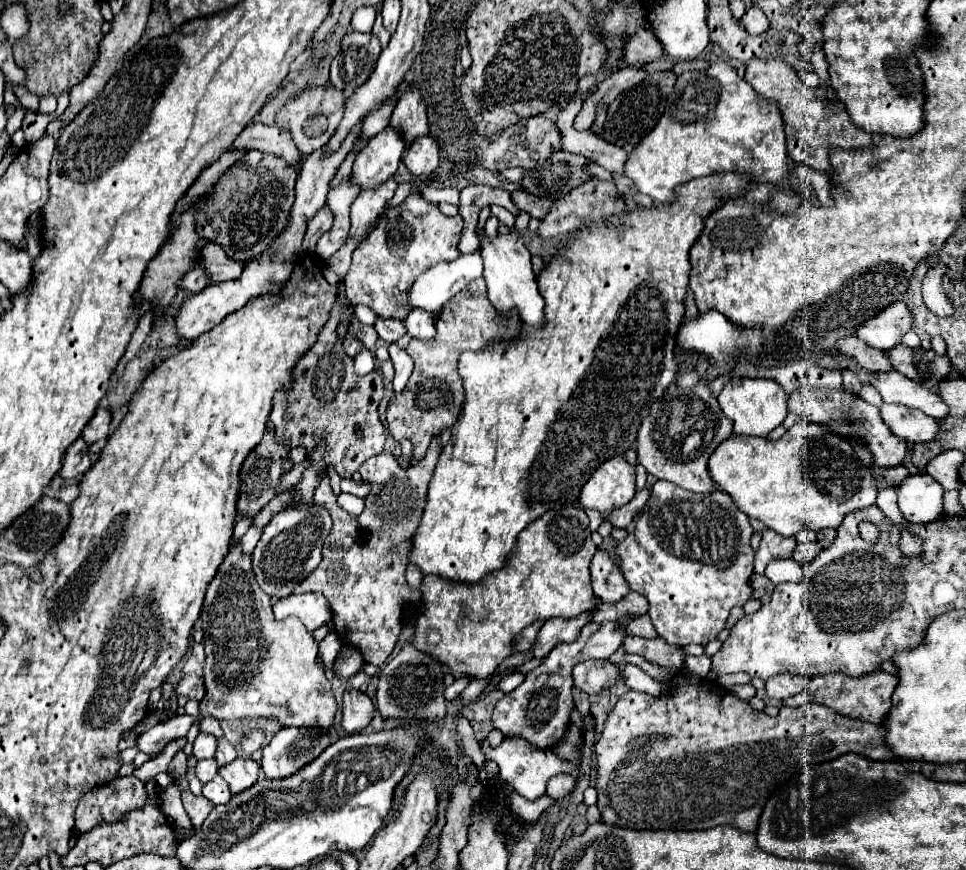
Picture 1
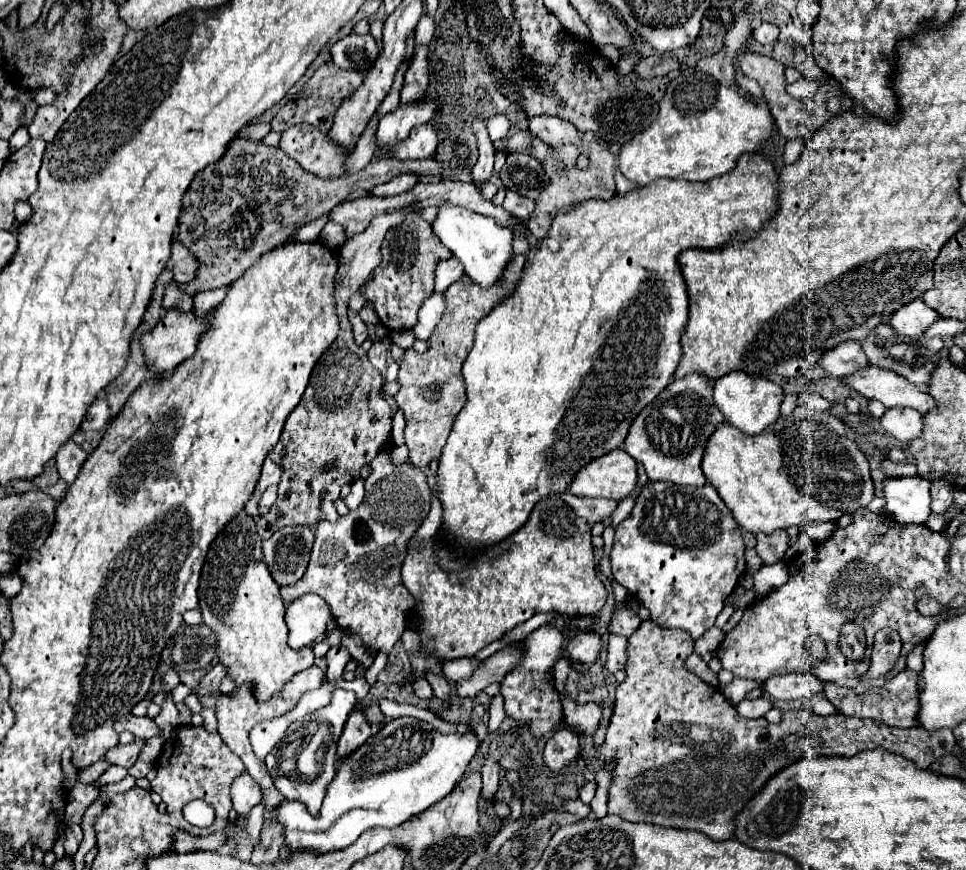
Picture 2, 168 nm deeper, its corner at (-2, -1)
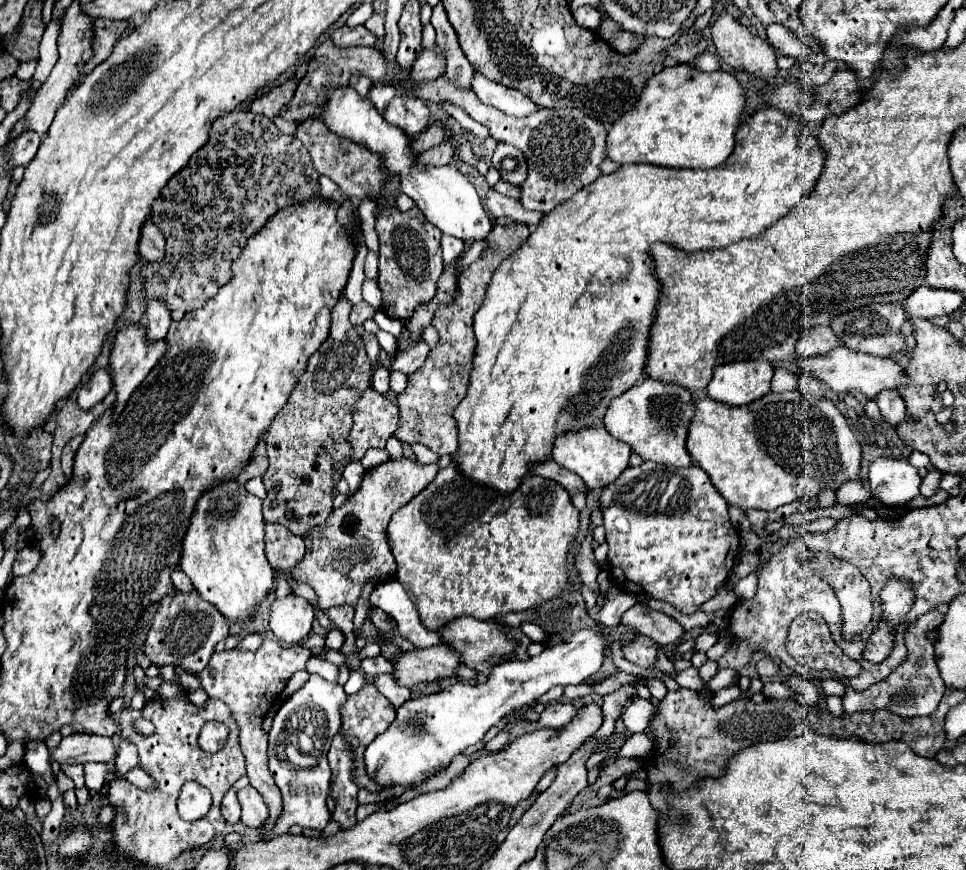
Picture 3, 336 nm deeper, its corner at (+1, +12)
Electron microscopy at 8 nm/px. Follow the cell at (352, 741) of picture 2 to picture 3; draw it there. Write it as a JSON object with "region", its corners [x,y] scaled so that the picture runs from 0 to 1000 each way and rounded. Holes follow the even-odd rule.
{"region":[[[349,841],[345,846],[341,860],[341,880],[343,880],[343,915],[347,920],[347,936],[345,943],[353,947],[353,952],[363,952],[370,931],[370,901],[365,897],[365,860],[361,853]]]}

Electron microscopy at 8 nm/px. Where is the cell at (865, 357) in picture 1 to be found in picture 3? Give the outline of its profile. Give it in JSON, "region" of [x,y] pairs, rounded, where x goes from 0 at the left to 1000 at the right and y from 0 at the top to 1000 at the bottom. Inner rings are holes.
{"region":[[[842,377],[837,379],[825,395],[825,409],[846,409],[860,405],[862,400],[871,398],[871,391],[866,391],[864,382],[860,377]]]}

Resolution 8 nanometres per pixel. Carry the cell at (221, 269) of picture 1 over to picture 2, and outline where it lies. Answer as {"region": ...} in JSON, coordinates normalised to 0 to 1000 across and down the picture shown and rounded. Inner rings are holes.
{"region":[[[178,275],[178,295],[172,302],[172,309],[178,314],[182,325],[195,325],[203,314],[203,295],[199,298],[195,286],[190,286],[188,282],[184,282],[182,275]]]}

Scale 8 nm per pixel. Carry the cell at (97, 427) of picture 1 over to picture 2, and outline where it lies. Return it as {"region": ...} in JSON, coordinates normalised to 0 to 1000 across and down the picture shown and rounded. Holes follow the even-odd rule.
{"region":[[[99,459],[91,472],[89,472],[89,479],[87,484],[83,486],[83,493],[87,495],[93,495],[93,493],[108,493],[108,489],[112,486],[114,482],[114,472],[112,472],[112,463],[108,459]]]}

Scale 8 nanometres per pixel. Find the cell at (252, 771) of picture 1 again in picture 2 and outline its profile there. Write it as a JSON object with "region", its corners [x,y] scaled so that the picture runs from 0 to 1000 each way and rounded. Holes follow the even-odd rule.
{"region":[[[251,889],[240,900],[240,921],[242,921],[242,930],[251,939],[257,939],[259,930],[271,921],[269,907],[265,907],[265,900],[261,898],[261,893],[257,893],[257,889]]]}

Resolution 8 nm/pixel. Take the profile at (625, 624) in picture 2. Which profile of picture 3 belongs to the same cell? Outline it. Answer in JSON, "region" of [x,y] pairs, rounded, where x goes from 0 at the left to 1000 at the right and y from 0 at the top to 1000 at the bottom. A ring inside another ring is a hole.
{"region":[[[668,694],[653,697],[643,708],[643,717],[647,717],[649,722],[655,722],[661,729],[676,733],[682,743],[697,740],[707,729],[707,722],[695,708],[690,708],[686,703],[672,701]]]}

